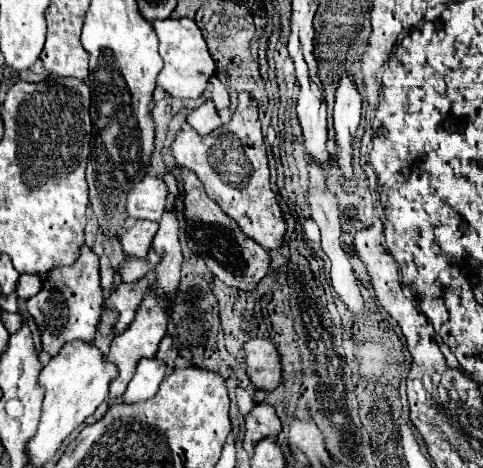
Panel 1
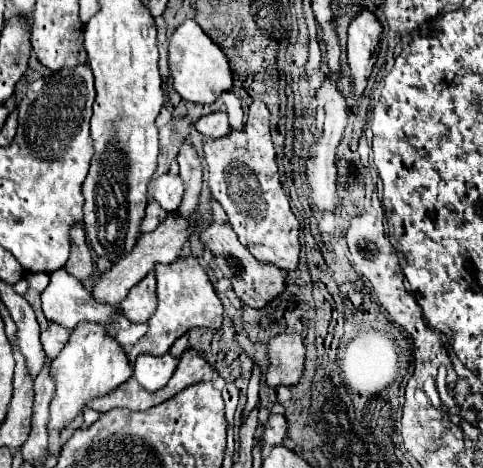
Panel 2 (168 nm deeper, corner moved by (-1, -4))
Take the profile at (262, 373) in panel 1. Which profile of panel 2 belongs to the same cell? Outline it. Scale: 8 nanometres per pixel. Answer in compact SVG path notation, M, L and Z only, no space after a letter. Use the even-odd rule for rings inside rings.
M282 333L268 341L270 369L266 381L270 387L286 385L292 387L300 381L304 373L306 347L302 333Z

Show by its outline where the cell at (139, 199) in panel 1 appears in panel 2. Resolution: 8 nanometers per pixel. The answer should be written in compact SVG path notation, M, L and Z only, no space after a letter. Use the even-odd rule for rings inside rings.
M162 175L156 179L156 189L152 197L166 209L166 211L176 211L182 203L184 195L184 181L180 175Z

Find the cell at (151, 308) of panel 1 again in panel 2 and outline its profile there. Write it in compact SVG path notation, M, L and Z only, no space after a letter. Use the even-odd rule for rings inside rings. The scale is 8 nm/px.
M194 257L186 259L176 259L170 265L156 265L156 279L158 279L158 309L154 317L150 317L148 333L130 349L126 349L130 363L134 363L134 357L138 353L154 353L162 355L168 353L172 343L188 333L192 327L208 327L208 329L220 329L222 327L222 317L224 309L214 293L212 281L208 279L206 271Z

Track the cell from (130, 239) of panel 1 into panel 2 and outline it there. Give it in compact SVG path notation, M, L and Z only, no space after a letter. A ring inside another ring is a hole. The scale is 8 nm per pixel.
M150 201L148 203L148 207L146 207L146 219L144 219L144 223L142 223L142 227L140 227L140 233L144 235L144 233L150 233L150 231L154 231L164 219L166 219L166 211L158 205L158 201Z

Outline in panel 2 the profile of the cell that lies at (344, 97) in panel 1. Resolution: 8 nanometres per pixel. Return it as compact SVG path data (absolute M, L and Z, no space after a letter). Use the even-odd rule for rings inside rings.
M370 9L358 13L348 27L348 65L354 77L354 97L360 99L366 87L366 79L372 73L380 53L382 25Z

